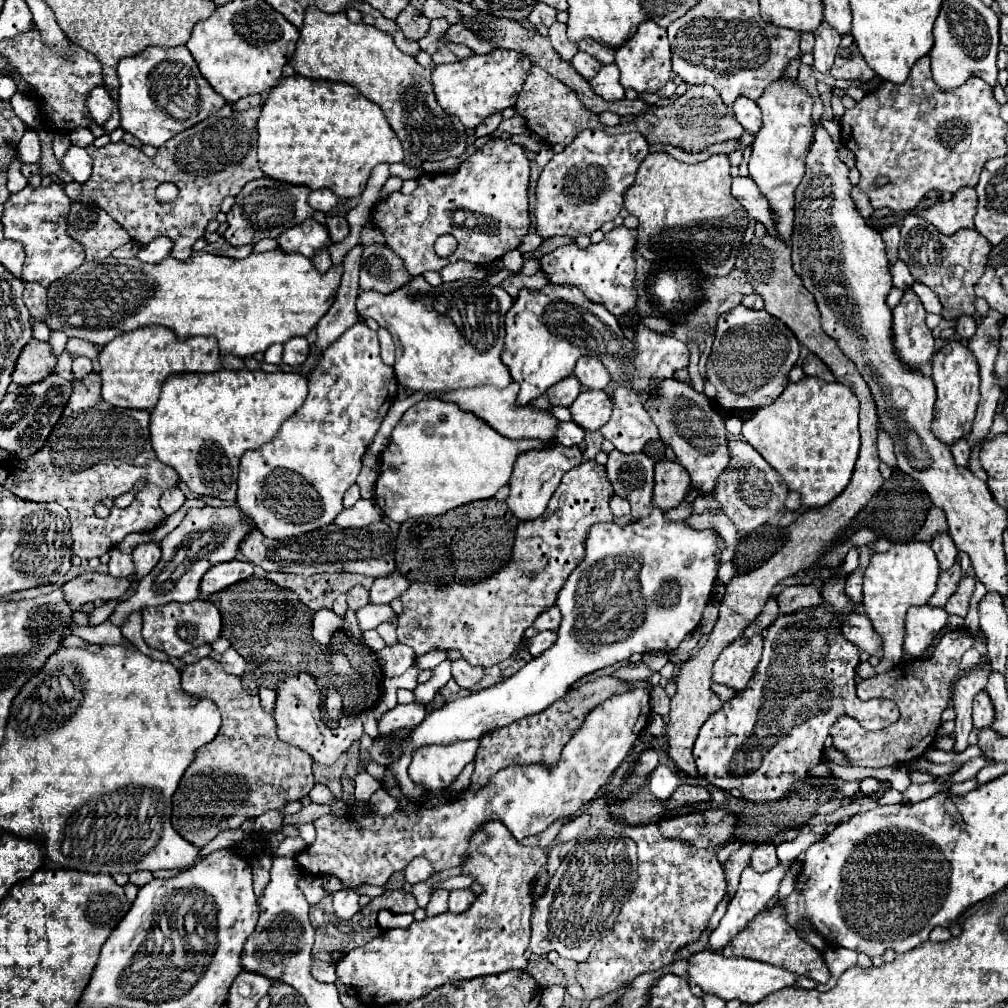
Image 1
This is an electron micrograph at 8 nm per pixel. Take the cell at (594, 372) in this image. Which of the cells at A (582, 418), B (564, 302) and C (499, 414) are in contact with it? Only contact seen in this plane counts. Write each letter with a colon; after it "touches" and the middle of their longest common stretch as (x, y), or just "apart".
A: touches (596, 388)
B: touches (596, 359)
C: apart

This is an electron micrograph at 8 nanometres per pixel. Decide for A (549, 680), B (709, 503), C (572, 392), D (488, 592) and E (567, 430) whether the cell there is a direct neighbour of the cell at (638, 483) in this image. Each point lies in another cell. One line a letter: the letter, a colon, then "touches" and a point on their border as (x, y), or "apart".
A: touches (644, 516)
B: apart
C: apart
D: touches (608, 479)
E: apart

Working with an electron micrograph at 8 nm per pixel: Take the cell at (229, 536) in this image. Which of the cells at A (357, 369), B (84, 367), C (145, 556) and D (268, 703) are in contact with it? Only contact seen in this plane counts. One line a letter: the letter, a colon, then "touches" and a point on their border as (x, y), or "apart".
A: touches (241, 510)
B: apart
C: touches (156, 564)
D: apart

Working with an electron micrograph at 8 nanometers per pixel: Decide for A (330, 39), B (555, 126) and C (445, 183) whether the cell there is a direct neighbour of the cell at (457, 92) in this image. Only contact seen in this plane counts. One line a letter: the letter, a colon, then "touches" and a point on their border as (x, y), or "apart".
A: touches (440, 105)
B: touches (523, 85)
C: apart

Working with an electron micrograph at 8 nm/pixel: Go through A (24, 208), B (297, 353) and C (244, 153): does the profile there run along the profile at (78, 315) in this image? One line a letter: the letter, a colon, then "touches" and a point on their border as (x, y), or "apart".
A: touches (66, 274)
B: touches (292, 336)
C: touches (181, 259)

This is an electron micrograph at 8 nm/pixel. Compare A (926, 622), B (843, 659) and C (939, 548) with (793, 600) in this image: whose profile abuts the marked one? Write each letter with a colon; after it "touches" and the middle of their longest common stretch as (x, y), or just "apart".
A: apart
B: touches (807, 607)
C: apart

